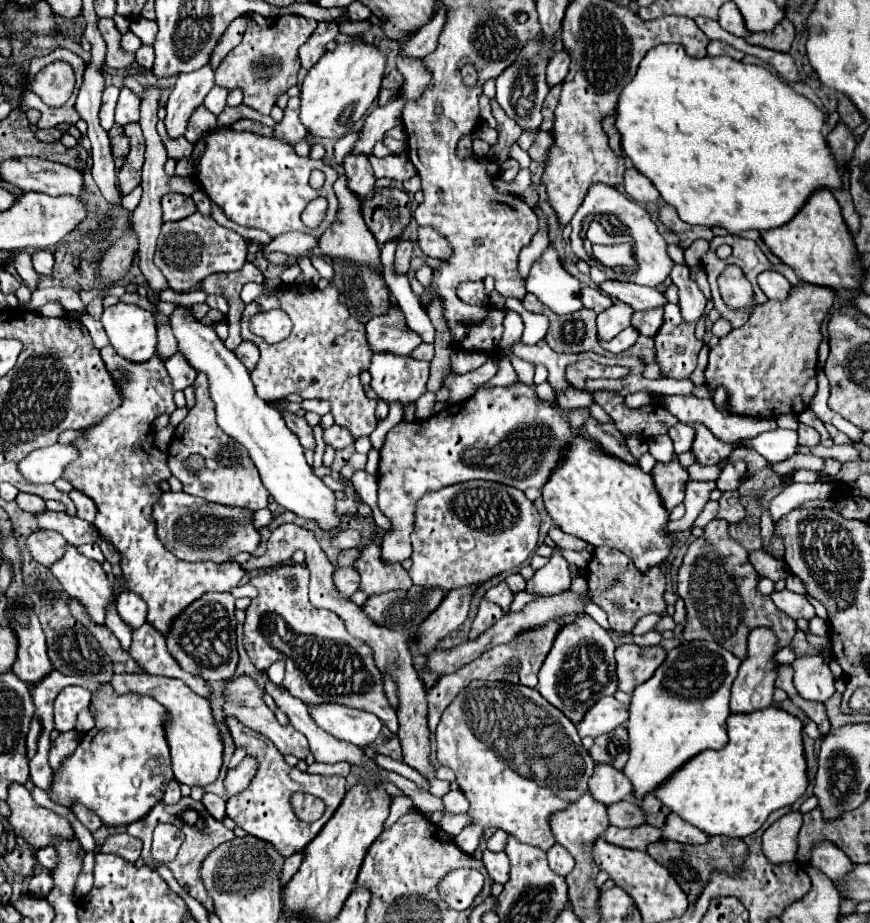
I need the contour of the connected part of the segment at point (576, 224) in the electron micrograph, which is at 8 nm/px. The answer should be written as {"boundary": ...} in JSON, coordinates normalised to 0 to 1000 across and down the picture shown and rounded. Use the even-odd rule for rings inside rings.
{"boundary":[[[686,197],[684,202],[679,202],[679,206],[675,206],[675,210],[672,210],[668,223],[666,223],[666,228],[661,230],[661,234],[656,238],[656,247],[659,247],[659,251],[656,251],[656,267],[659,267],[661,277],[668,280],[668,282],[672,282],[677,288],[691,290],[698,297],[698,301],[702,301],[702,303],[721,303],[721,306],[730,306],[730,308],[737,308],[737,310],[755,310],[755,308],[760,308],[769,299],[769,295],[774,290],[774,282],[767,275],[767,262],[757,254],[755,243],[748,238],[746,230],[739,223],[734,223],[732,219],[723,217],[721,212],[716,212],[714,208],[709,208],[707,204],[698,202],[698,199],[689,199]],[[684,232],[705,232],[721,247],[721,251],[723,251],[723,256],[728,258],[728,264],[730,264],[730,284],[732,284],[732,290],[728,295],[707,295],[707,293],[693,288],[691,284],[686,284],[686,280],[679,277],[672,271],[670,258],[672,258],[672,251],[675,251],[675,241]]]}

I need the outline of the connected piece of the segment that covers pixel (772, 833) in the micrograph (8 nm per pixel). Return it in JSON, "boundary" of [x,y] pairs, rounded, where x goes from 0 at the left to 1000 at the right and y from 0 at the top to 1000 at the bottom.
{"boundary":[[[918,878],[907,880],[877,904],[877,925],[891,936],[916,934],[916,906],[922,895],[923,882]]]}

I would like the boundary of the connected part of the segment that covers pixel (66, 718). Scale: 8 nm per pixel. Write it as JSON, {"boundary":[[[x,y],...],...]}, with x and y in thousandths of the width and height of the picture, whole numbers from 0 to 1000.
{"boundary":[[[77,743],[63,756],[63,791],[77,793],[86,789],[89,774],[105,761],[105,750],[93,743]]]}

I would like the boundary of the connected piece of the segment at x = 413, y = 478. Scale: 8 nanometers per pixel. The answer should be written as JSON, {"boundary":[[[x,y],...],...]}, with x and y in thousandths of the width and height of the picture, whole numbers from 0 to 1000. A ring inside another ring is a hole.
{"boundary":[[[601,414],[580,420],[553,420],[537,431],[537,436],[514,440],[491,455],[461,455],[445,468],[436,488],[436,553],[449,563],[449,574],[440,581],[438,605],[443,609],[463,609],[463,605],[470,605],[470,579],[477,572],[477,548],[486,535],[548,518],[576,522],[597,531],[622,529],[638,507],[638,501],[643,501],[643,490],[652,479],[656,479],[656,470],[654,455],[645,446],[636,444],[631,436],[620,438],[615,423]]]}

